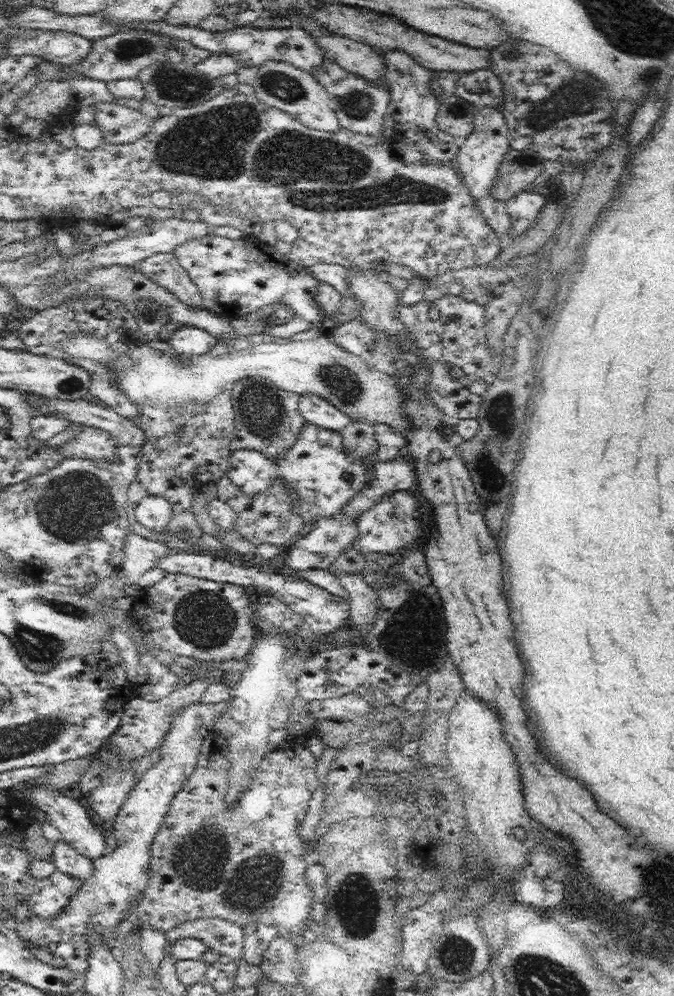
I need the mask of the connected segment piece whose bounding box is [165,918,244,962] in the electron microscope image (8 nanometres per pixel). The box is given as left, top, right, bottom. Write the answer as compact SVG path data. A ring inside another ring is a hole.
M219 918L183 920L168 930L165 936L168 943L184 938L200 940L213 960L220 960L228 954L237 962L244 948L244 930Z

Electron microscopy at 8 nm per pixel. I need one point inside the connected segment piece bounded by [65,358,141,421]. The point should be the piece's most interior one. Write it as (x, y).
(102, 389)

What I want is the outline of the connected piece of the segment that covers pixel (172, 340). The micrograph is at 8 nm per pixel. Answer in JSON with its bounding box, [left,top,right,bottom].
[166,324,217,355]

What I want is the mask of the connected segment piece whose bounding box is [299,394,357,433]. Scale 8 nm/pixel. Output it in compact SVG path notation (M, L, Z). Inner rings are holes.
M308 394L300 397L299 412L308 425L342 433L354 433L357 430L348 415L344 415L318 396Z

